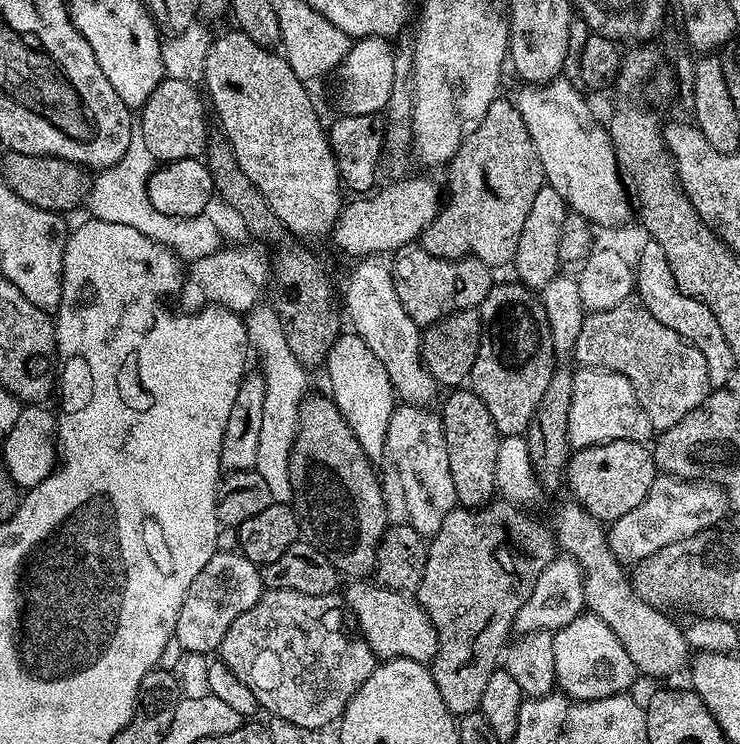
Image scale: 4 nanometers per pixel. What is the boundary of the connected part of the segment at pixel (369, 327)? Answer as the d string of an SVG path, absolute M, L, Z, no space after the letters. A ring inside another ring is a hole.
M364 258L352 272L348 285L344 288L344 304L352 315L351 327L357 336L363 338L366 346L374 350L378 362L386 370L392 383L392 389L401 401L417 406L431 405L436 396L438 383L428 373L424 360L420 356L421 329L402 310L402 302L398 302L398 294L394 290L392 273L389 265L379 264L379 259Z

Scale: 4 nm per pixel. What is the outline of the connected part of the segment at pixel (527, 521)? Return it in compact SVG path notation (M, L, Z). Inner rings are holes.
M496 503L479 510L457 506L446 514L428 544L425 573L414 592L440 643L430 665L432 677L442 702L457 718L479 709L486 682L498 671L508 631L513 631L522 602L530 598L538 574L558 555L549 525L531 520L527 511Z

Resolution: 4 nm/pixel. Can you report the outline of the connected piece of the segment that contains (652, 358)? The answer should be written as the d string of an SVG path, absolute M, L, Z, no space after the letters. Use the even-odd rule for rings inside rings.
M638 298L618 302L618 306L610 306L610 310L588 312L578 334L575 356L577 365L603 368L605 372L617 372L623 376L628 366L634 366L636 372L640 370L648 380L652 380L650 392L654 392L654 384L658 384L658 390L662 390L668 398L666 408L670 410L650 410L654 412L652 427L656 430L682 422L682 418L697 408L710 391L702 350L695 348L689 340L683 340L674 330L670 330L670 326L662 326L662 322L658 322L658 318L654 318L654 314L650 314Z

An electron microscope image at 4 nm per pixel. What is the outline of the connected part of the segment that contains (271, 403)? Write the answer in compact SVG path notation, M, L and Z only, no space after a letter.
M257 306L247 313L248 343L253 353L260 355L259 371L264 377L268 393L262 406L262 438L258 438L258 462L255 472L262 474L266 486L270 486L273 501L288 502L292 500L292 483L290 482L290 458L292 443L296 440L296 428L300 425L300 403L305 398L308 380L304 365L294 358L290 342L282 330L275 307Z

